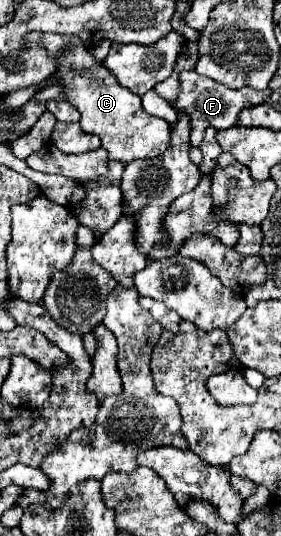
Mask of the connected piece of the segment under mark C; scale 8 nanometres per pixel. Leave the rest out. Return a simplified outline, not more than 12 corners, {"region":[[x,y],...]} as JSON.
{"region":[[32,33],[50,53],[82,131],[108,159],[154,159],[170,125],[142,109],[82,41]]}

